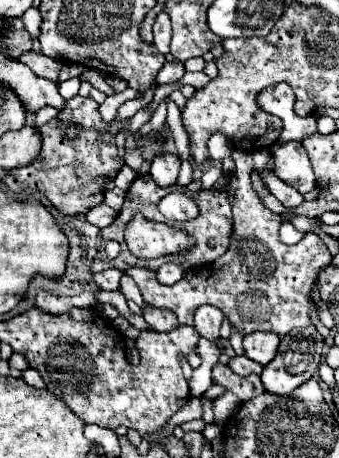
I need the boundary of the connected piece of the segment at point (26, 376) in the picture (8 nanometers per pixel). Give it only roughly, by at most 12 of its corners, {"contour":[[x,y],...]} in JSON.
{"contour":[[33,368],[23,370],[21,376],[29,386],[45,388],[41,374]]}

